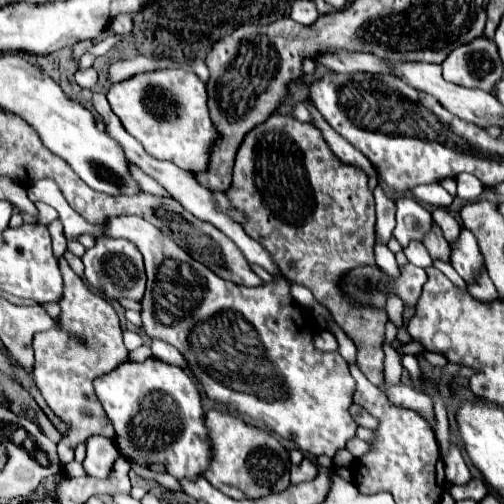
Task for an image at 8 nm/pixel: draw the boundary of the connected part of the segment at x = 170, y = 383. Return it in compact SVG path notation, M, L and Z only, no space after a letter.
M160 359L142 363L126 361L94 381L96 395L116 429L118 447L138 463L164 463L166 471L180 477L198 477L210 461L210 439L204 427L200 393L190 375Z

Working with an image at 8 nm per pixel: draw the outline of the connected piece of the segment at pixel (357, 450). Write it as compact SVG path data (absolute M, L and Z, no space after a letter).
M354 437L352 441L348 441L346 449L348 449L348 451L354 455L354 457L360 457L360 455L364 455L364 453L368 451L368 443L359 439L358 437Z

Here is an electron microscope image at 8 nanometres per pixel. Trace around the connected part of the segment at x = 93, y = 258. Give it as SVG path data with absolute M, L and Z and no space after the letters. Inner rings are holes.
M110 237L96 239L96 245L84 253L82 263L84 263L86 281L92 287L102 289L108 297L112 297L112 299L130 297L130 299L136 299L136 301L142 299L144 285L146 285L142 253L130 241L126 241L126 239L110 239Z

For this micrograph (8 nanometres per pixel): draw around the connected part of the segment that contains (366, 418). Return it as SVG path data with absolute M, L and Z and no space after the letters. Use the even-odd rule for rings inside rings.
M350 405L350 415L352 415L352 419L360 425L360 427L366 427L366 429L376 429L378 427L378 421L372 417L372 415L368 415L362 407L358 407L358 405Z

